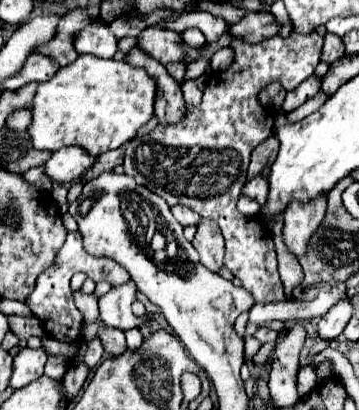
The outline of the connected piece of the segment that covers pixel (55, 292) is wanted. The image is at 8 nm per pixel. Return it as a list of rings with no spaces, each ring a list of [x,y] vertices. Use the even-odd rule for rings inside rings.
[[[71,231],[67,233],[67,239],[61,247],[61,251],[57,253],[53,265],[49,269],[45,269],[39,277],[37,277],[37,287],[35,291],[29,295],[29,299],[25,301],[29,305],[29,309],[33,311],[33,315],[37,313],[39,321],[43,323],[45,327],[45,333],[57,341],[63,341],[63,343],[73,343],[73,345],[79,345],[83,343],[81,339],[81,327],[83,327],[83,315],[81,311],[75,307],[75,303],[71,303],[71,287],[69,287],[69,281],[75,273],[85,273],[87,277],[91,277],[93,281],[109,281],[113,287],[117,285],[123,285],[129,281],[129,273],[117,265],[115,261],[107,259],[107,257],[93,257],[89,253],[85,253],[83,249],[83,243],[81,243],[81,233],[77,231]]]

